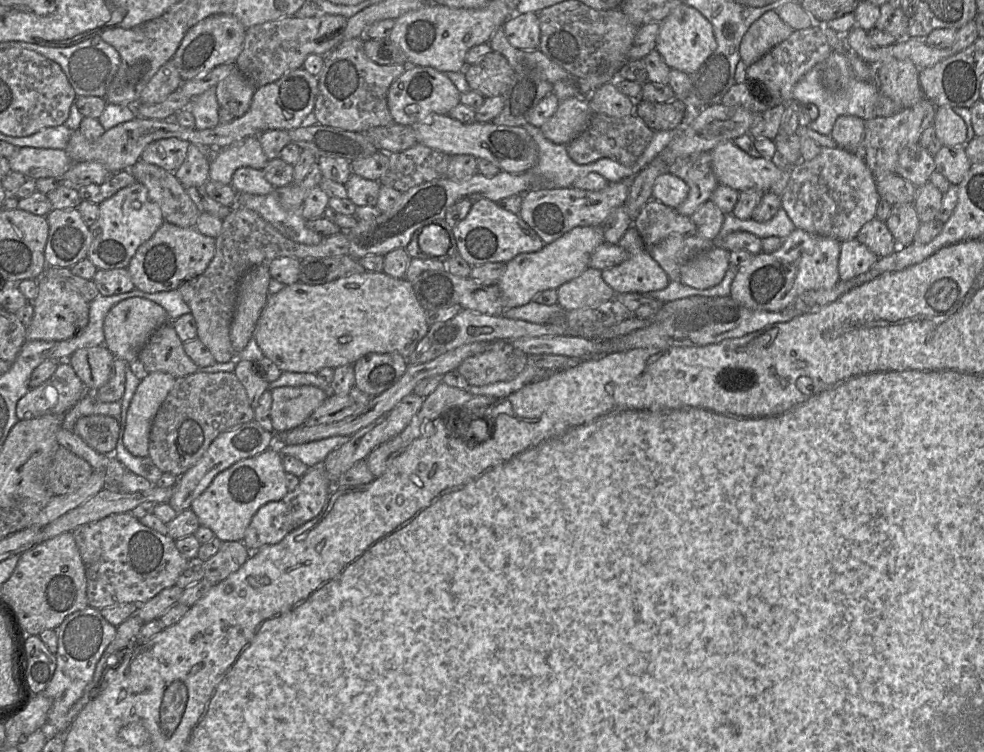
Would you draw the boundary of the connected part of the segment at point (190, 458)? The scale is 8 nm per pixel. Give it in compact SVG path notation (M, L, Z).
M233 372L202 373L176 378L174 386L154 417L150 437L148 457L163 473L181 476L194 466L204 455L212 441L222 432L254 420L246 390Z

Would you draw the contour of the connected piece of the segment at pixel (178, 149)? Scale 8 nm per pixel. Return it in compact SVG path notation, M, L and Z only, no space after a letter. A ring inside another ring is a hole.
M163 138L149 144L142 152L140 160L175 172L185 161L189 146L190 142L186 140Z

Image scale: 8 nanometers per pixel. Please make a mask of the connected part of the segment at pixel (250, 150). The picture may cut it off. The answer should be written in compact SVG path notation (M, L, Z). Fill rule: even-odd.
M251 136L216 153L210 163L209 180L231 185L237 169L251 167L263 170L267 162L259 136Z

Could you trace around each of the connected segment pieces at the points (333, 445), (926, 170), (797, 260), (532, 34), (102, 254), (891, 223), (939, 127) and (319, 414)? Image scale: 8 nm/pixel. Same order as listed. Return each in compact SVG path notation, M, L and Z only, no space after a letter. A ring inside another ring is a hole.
M339 435L303 444L276 447L282 456L294 456L311 468L315 464L323 462L331 451L346 443L348 439L348 436Z
M918 143L904 147L896 164L896 173L917 188L929 181L935 169L934 156Z
M795 228L777 251L762 251L754 255L749 263L738 267L729 296L748 309L778 311L806 291L831 289L840 282L838 264L841 243Z
M538 13L515 14L503 24L508 42L522 50L537 50L540 43Z
M135 182L99 204L99 216L89 227L88 259L98 269L127 268L137 249L164 223L160 206L149 196L147 187Z
M913 203L892 206L892 212L885 223L898 247L913 243L921 225Z
M937 107L933 126L937 139L944 146L965 146L967 143L966 123L954 108Z
M353 387L345 395L330 394L304 425L317 426L340 421L360 410L362 410L375 396L363 393Z

